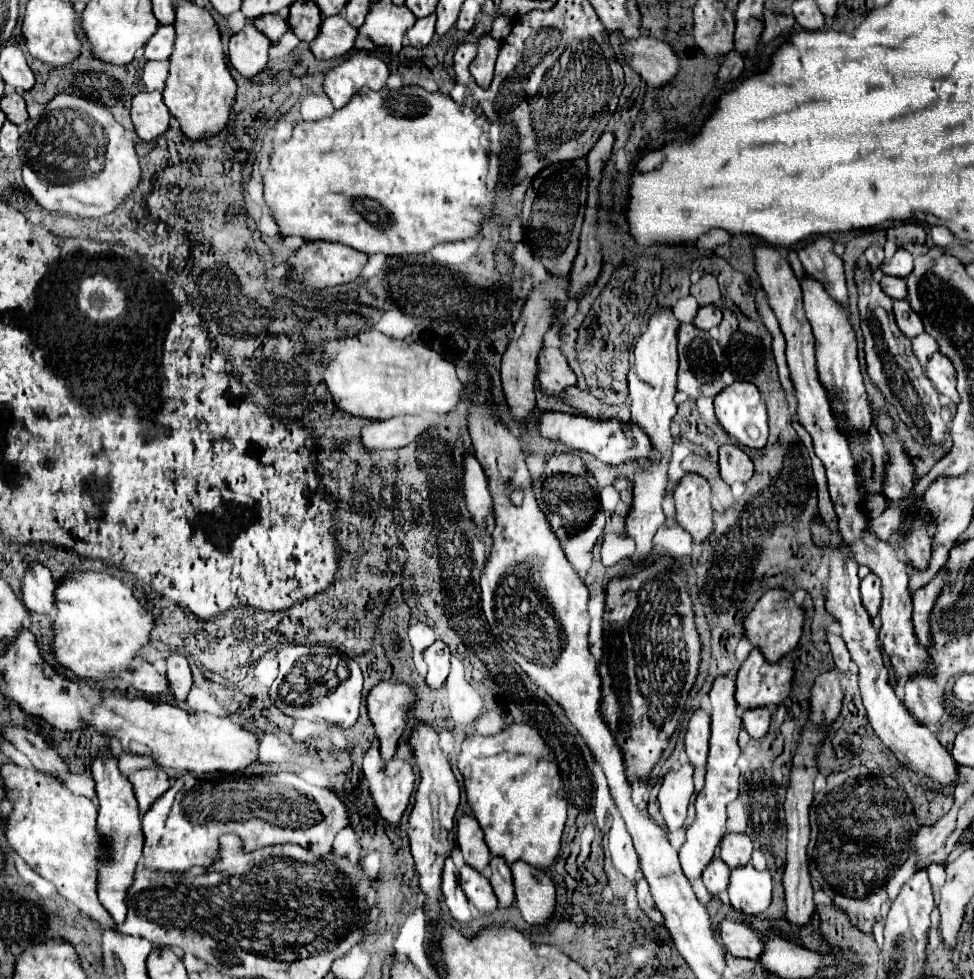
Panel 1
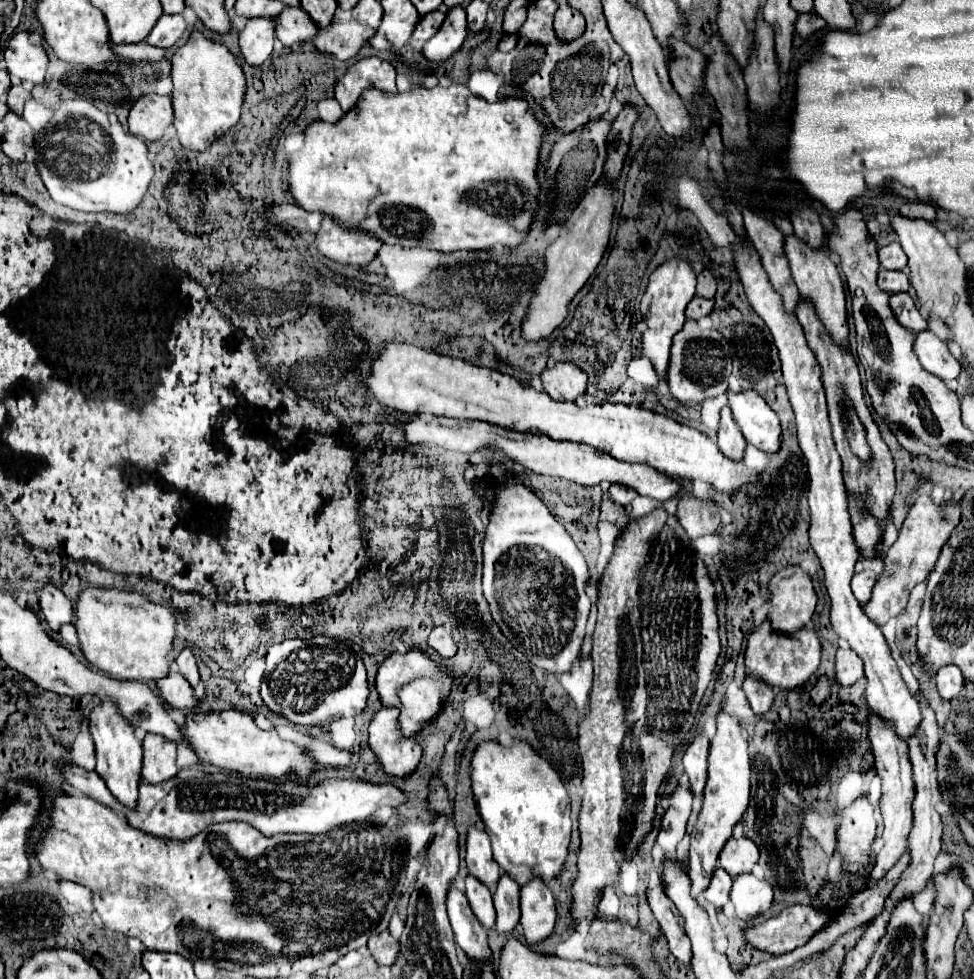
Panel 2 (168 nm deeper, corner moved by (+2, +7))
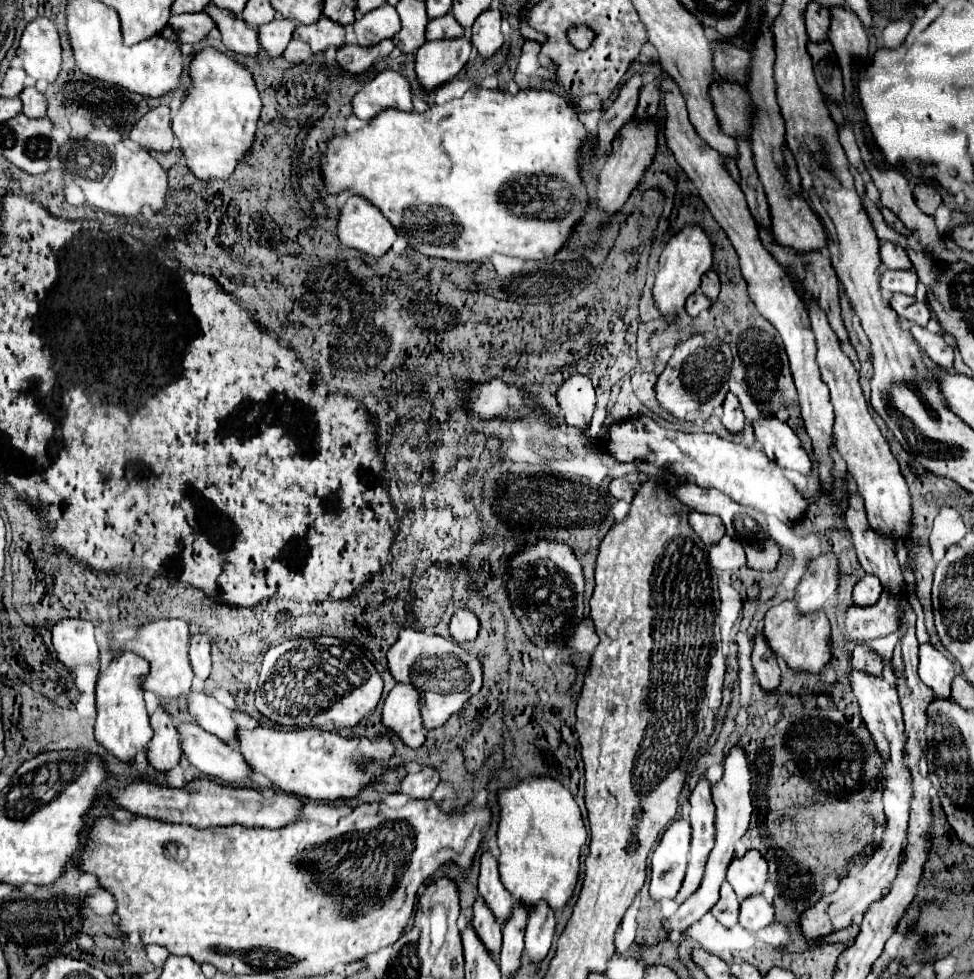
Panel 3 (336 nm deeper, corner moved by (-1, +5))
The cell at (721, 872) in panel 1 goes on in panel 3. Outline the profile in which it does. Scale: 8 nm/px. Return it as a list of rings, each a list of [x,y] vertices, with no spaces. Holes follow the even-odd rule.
[[[724,883],[720,889],[720,899],[718,903],[712,907],[712,915],[724,925],[724,927],[734,927],[738,923],[738,909],[740,909],[740,901],[736,897],[736,893],[732,891],[730,883]]]

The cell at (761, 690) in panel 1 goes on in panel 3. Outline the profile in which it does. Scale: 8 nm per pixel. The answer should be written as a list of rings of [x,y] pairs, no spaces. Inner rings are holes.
[[[784,601],[768,609],[764,617],[764,633],[776,655],[784,657],[794,671],[820,671],[830,661],[830,621],[824,611],[802,615],[792,601]]]

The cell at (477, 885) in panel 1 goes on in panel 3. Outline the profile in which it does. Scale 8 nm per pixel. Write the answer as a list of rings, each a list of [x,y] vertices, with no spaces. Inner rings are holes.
[[[476,899],[476,903],[474,903],[472,927],[478,935],[478,939],[482,941],[482,945],[496,959],[500,953],[500,945],[502,945],[502,925],[492,915],[492,911],[488,911],[488,907],[486,907],[486,903],[482,903],[482,899]]]

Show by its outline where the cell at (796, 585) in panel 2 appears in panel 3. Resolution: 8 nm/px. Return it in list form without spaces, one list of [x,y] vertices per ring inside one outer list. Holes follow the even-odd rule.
[[[820,555],[808,563],[808,569],[796,587],[796,607],[804,613],[822,609],[824,601],[836,593],[840,581],[836,555]]]

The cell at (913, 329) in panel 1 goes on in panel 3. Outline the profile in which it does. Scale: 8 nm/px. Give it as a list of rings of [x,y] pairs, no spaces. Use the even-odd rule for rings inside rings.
[[[892,295],[890,299],[890,307],[900,315],[900,317],[906,317],[914,323],[918,323],[920,327],[926,327],[926,323],[930,321],[930,307],[922,301],[918,301],[916,297],[910,297],[910,295]]]

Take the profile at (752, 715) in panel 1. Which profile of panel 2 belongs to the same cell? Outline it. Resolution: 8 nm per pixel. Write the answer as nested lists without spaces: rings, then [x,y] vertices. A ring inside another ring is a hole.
[[[747,677],[743,683],[743,691],[745,691],[745,697],[749,699],[749,705],[755,715],[763,715],[769,711],[771,703],[773,703],[773,689],[767,683],[763,683],[755,677]]]

